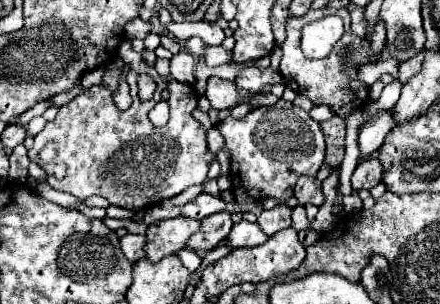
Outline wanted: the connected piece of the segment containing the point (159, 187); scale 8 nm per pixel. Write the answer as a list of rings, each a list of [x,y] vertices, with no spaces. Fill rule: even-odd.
[[[122,40],[118,46],[118,56],[130,66],[126,82],[130,86],[132,106],[126,112],[118,110],[114,104],[114,92],[120,84],[122,68],[106,68],[100,86],[82,91],[72,102],[60,108],[58,116],[48,122],[40,134],[36,134],[34,146],[28,150],[28,158],[48,174],[46,182],[54,190],[74,194],[80,200],[104,196],[114,206],[140,212],[160,204],[162,200],[178,196],[194,184],[202,184],[214,156],[206,148],[206,130],[192,116],[198,102],[194,88],[176,80],[162,80],[156,70],[132,50],[130,40]],[[140,74],[150,74],[158,84],[154,98],[148,102],[140,102],[138,98],[136,82]],[[162,90],[168,90],[170,120],[158,128],[150,122],[148,112],[162,98]],[[48,140],[58,142],[58,156],[52,164],[44,164],[38,158],[40,148]]]

